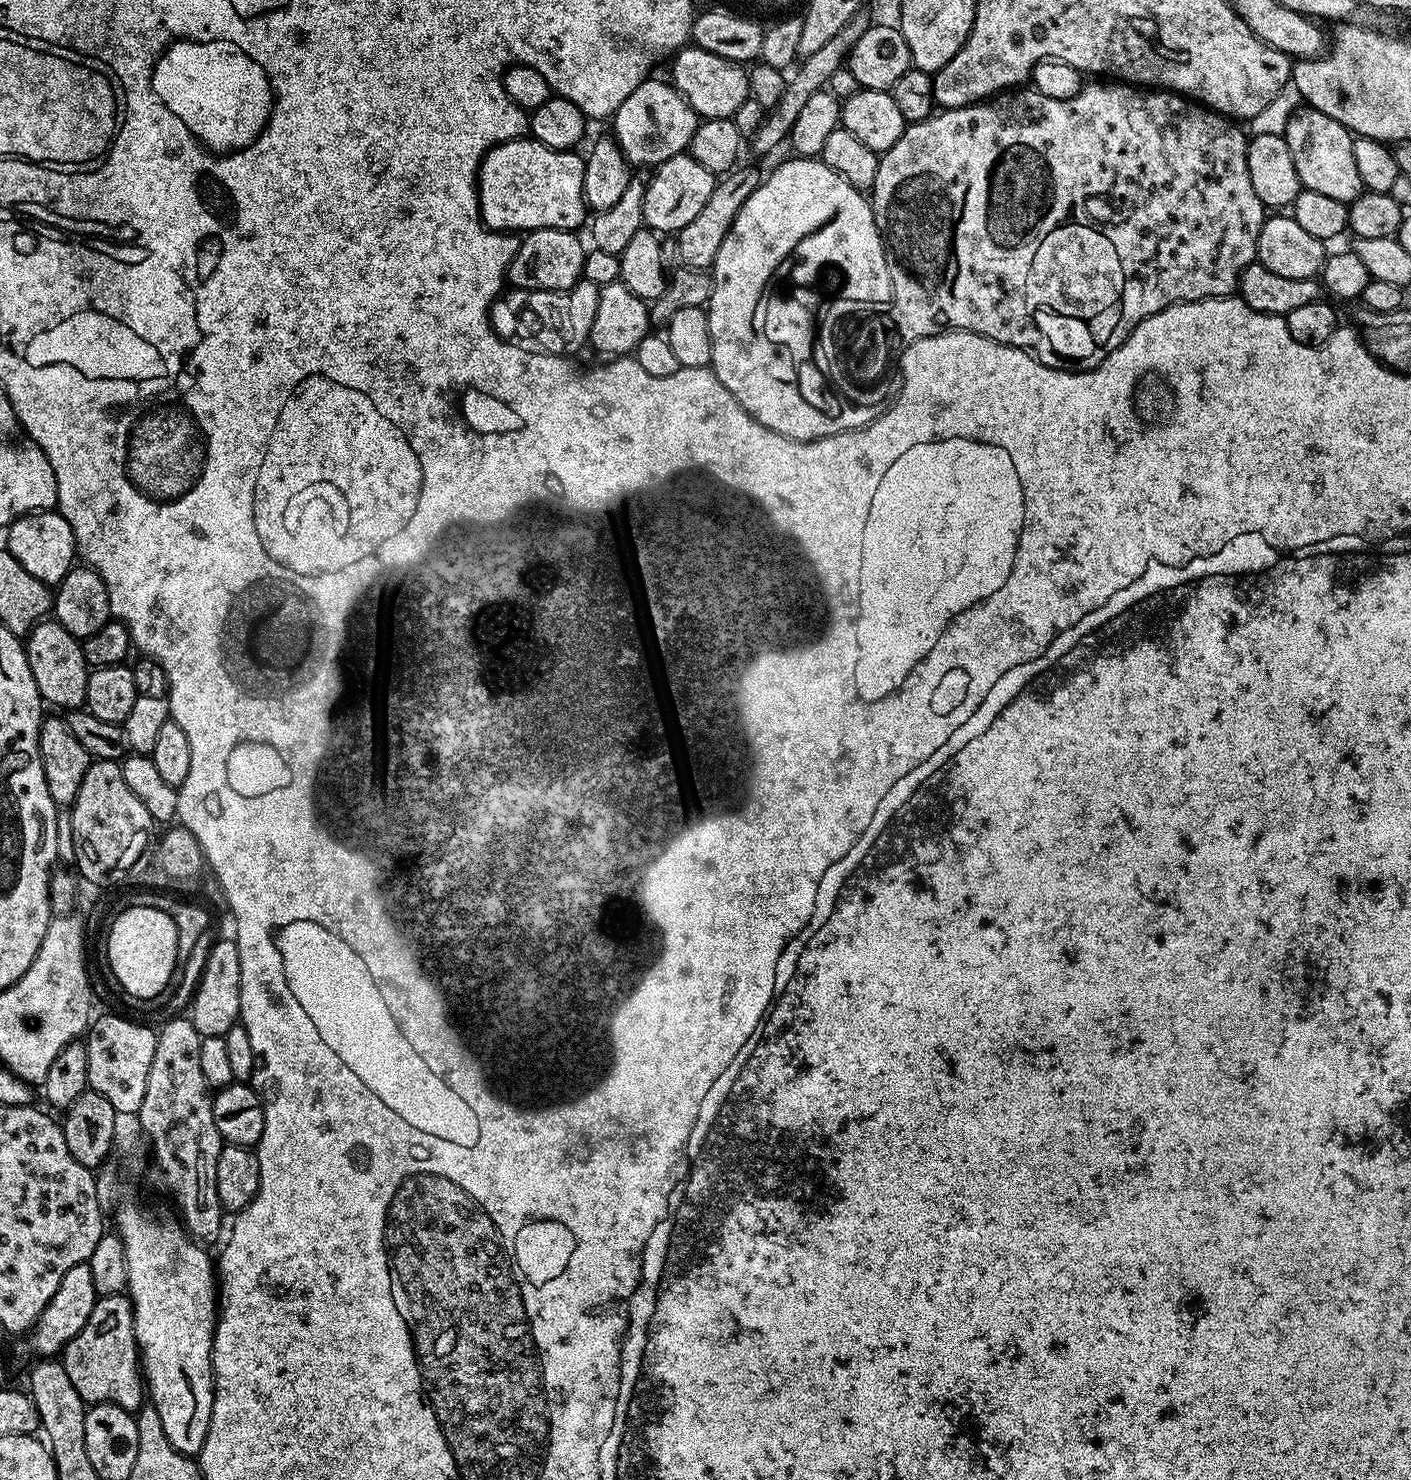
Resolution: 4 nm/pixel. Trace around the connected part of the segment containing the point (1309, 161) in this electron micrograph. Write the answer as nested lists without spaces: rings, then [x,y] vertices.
[[[1300,106],[1300,109],[1285,122],[1282,135],[1286,146],[1290,148],[1290,158],[1294,158],[1294,170],[1298,170],[1301,189],[1309,188],[1318,194],[1326,194],[1329,198],[1338,198],[1338,202],[1351,204],[1365,191],[1362,178],[1358,178],[1358,166],[1354,163],[1354,136],[1347,128],[1342,127],[1334,118],[1322,114],[1316,108]]]

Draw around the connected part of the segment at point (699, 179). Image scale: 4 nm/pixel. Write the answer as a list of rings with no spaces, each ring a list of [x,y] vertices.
[[[687,151],[678,153],[674,158],[655,165],[646,190],[646,198],[642,202],[644,224],[657,234],[675,234],[687,226],[700,213],[702,206],[714,194],[718,180],[713,172],[706,170],[702,162],[689,156]]]

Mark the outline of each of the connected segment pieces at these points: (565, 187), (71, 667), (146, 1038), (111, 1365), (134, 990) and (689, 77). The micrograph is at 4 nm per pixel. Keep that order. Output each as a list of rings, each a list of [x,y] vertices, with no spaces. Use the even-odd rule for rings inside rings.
[[[521,138],[518,140],[508,140],[504,144],[498,144],[494,148],[488,149],[484,153],[484,161],[480,163],[480,175],[478,177],[478,191],[480,193],[480,218],[486,227],[492,229],[493,232],[507,232],[527,234],[538,230],[539,228],[567,228],[569,230],[579,229],[579,224],[584,220],[584,212],[586,213],[586,205],[584,202],[584,161],[575,151],[554,150],[550,146],[546,146],[542,142],[531,138]]]
[[[45,618],[39,624],[35,624],[26,637],[24,653],[28,655],[30,662],[30,674],[34,674],[34,682],[40,691],[41,701],[45,705],[57,704],[60,710],[80,710],[86,704],[86,686],[88,685],[88,673],[90,671],[84,657],[83,643],[66,626],[59,624],[54,618]]]
[[[98,1016],[91,1021],[86,1032],[88,1087],[91,1091],[102,1094],[102,1098],[114,1106],[117,1114],[139,1113],[142,1097],[146,1094],[150,1062],[154,1062],[156,1032],[144,1024],[135,1024],[124,1016]]]
[[[127,1295],[101,1296],[82,1330],[62,1353],[62,1363],[85,1405],[117,1404],[133,1414],[146,1404],[146,1385],[138,1363],[132,1302]]]
[[[151,903],[136,905],[122,910],[111,921],[112,929],[106,935],[108,944],[108,965],[114,977],[118,978],[126,992],[140,999],[152,999],[160,994],[176,969],[178,934],[172,913],[152,908]]]
[[[685,46],[671,57],[672,77],[671,83],[676,91],[684,95],[684,100],[696,111],[697,117],[705,120],[731,120],[736,115],[738,106],[750,99],[748,91],[748,72],[743,63],[727,60],[718,54],[710,54],[710,50],[702,50],[695,46]]]

